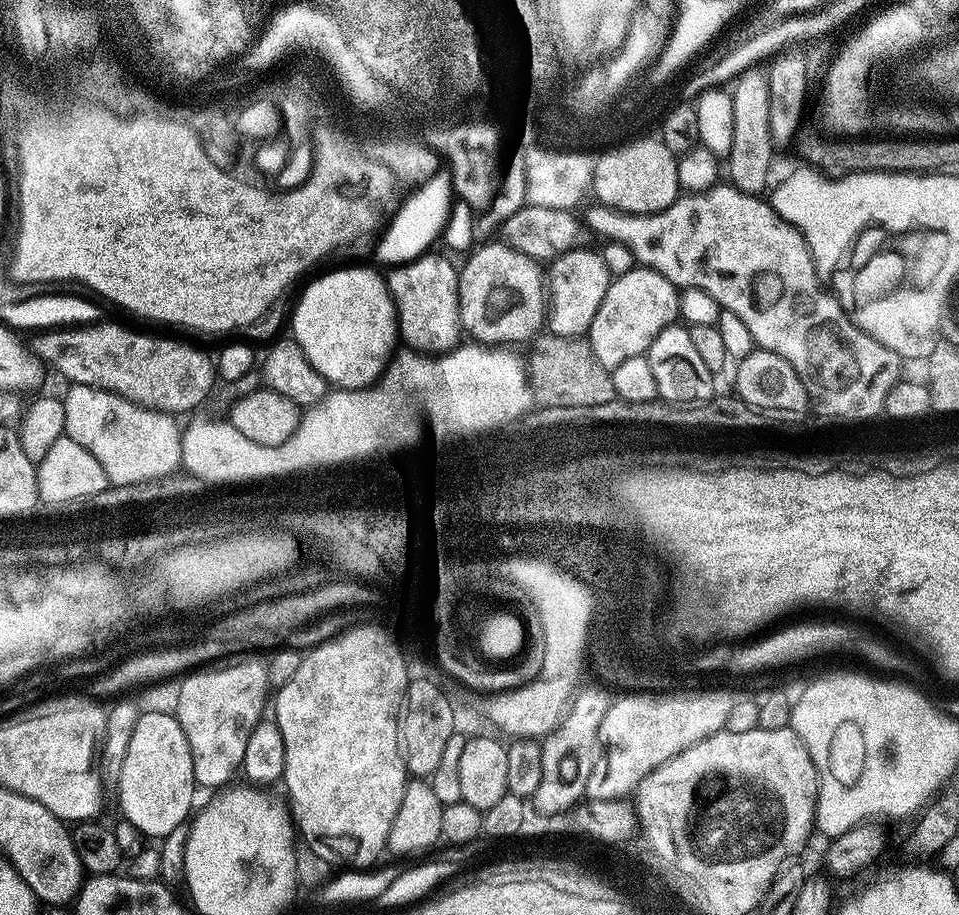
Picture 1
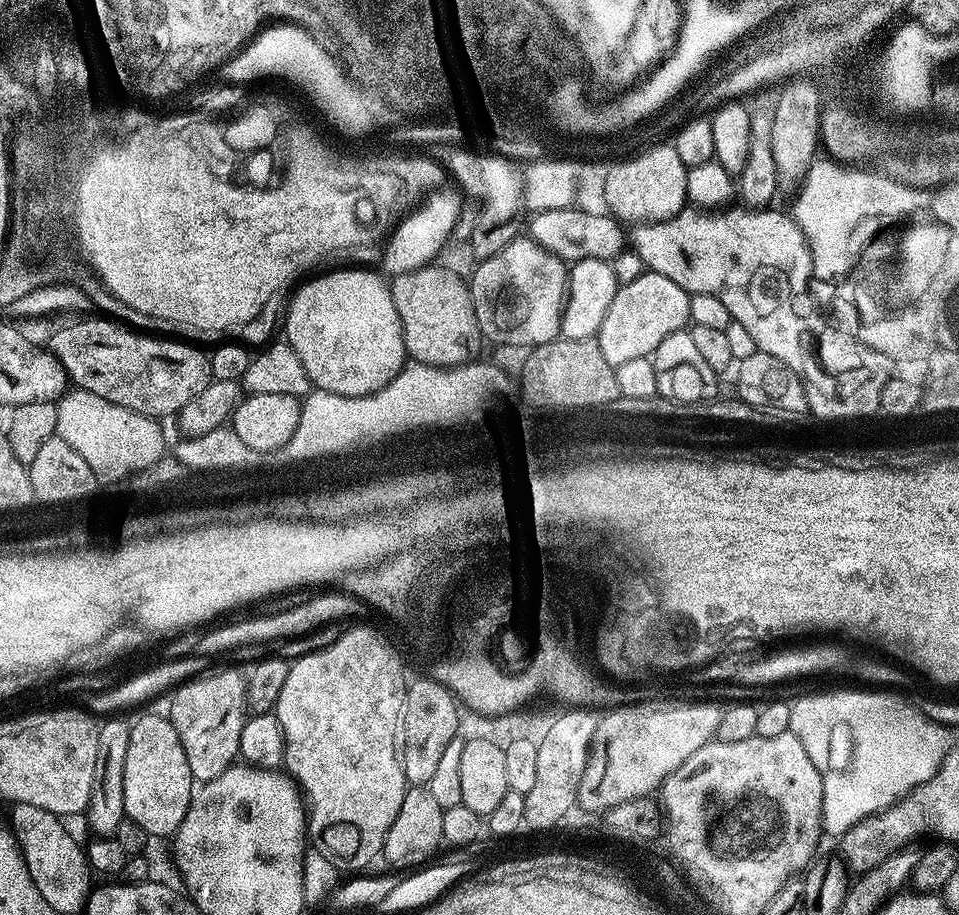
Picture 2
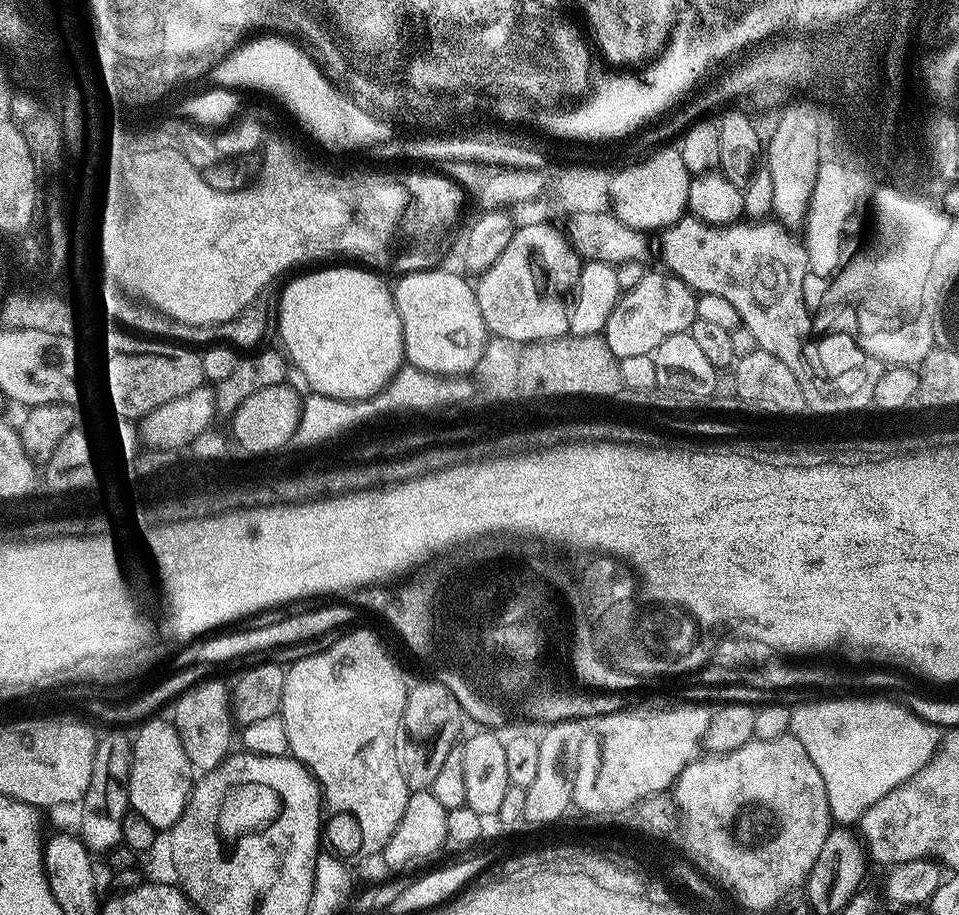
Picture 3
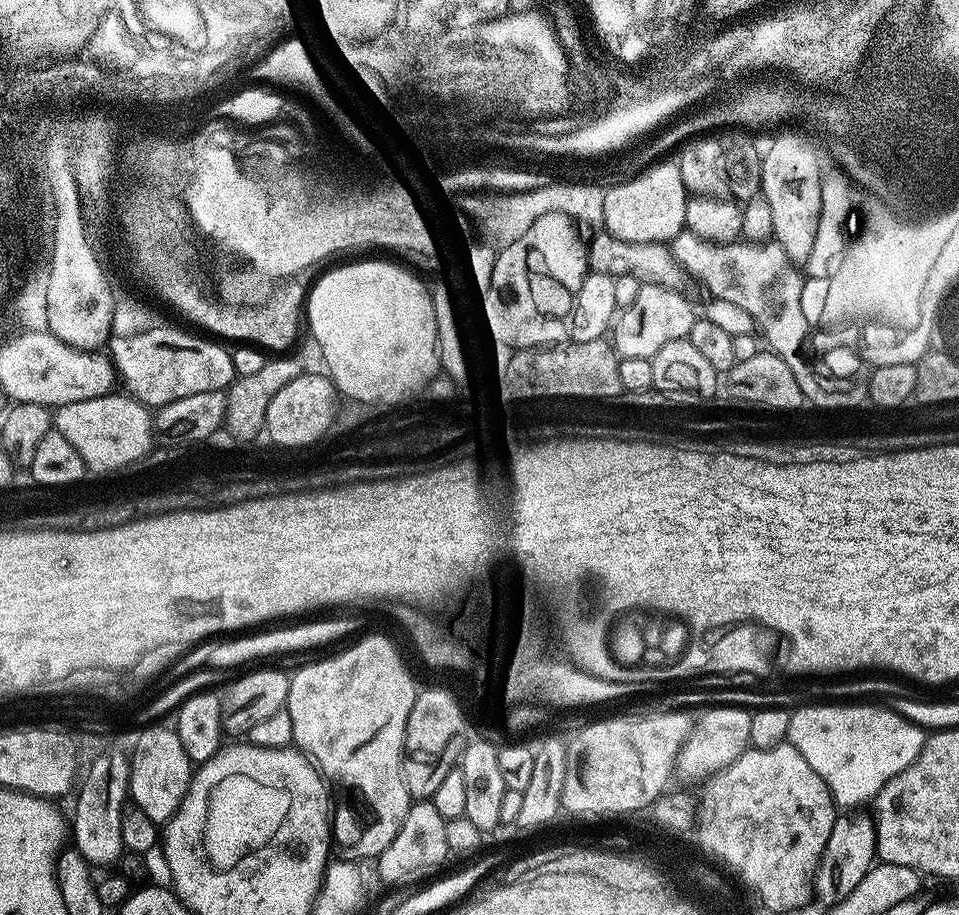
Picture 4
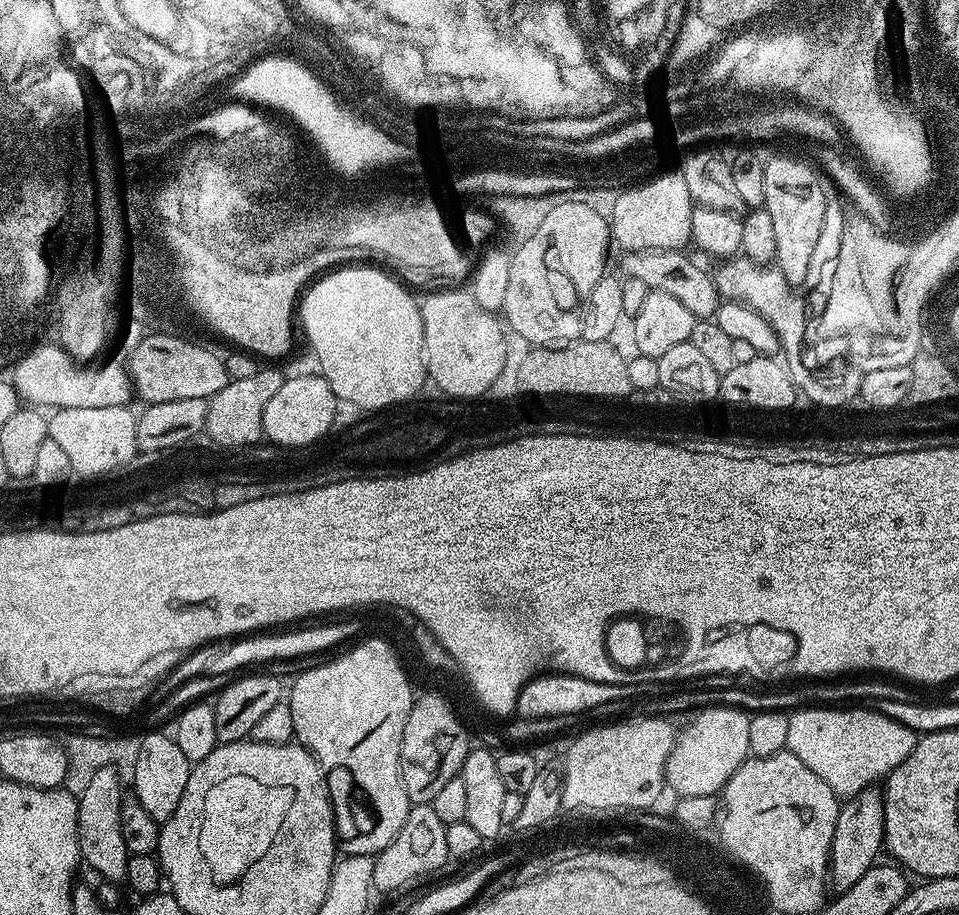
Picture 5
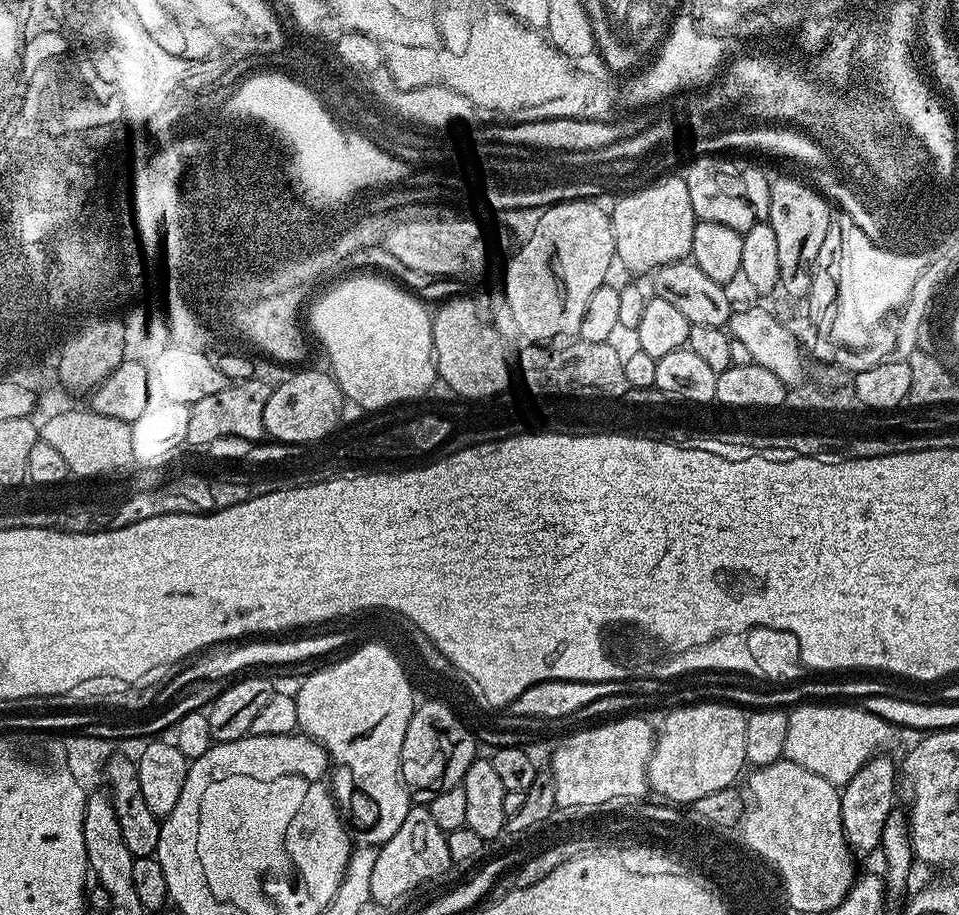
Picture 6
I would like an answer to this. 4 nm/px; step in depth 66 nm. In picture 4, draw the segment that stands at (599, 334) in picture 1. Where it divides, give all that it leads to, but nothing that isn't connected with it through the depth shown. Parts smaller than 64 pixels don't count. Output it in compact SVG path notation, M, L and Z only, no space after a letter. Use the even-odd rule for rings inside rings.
M641 283L634 302L625 308L619 309L618 315L610 329L610 343L621 358L651 358L666 346L666 342L683 340L690 334L690 326L698 318L698 312L692 309L692 304L680 292L675 292L674 287L667 284Z

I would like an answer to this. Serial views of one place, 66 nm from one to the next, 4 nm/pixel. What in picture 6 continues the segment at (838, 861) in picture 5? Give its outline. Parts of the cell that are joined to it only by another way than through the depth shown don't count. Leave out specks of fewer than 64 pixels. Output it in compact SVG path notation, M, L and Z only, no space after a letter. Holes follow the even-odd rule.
M877 754L872 759L867 760L862 766L862 770L858 770L858 774L854 774L854 778L850 778L850 782L843 785L840 794L840 813L842 814L842 830L844 831L844 841L853 853L873 852L875 853L880 846L882 838L882 826L886 826L886 818L890 818L890 814L897 807L896 804L896 768L898 772L898 764L888 757L888 754Z

